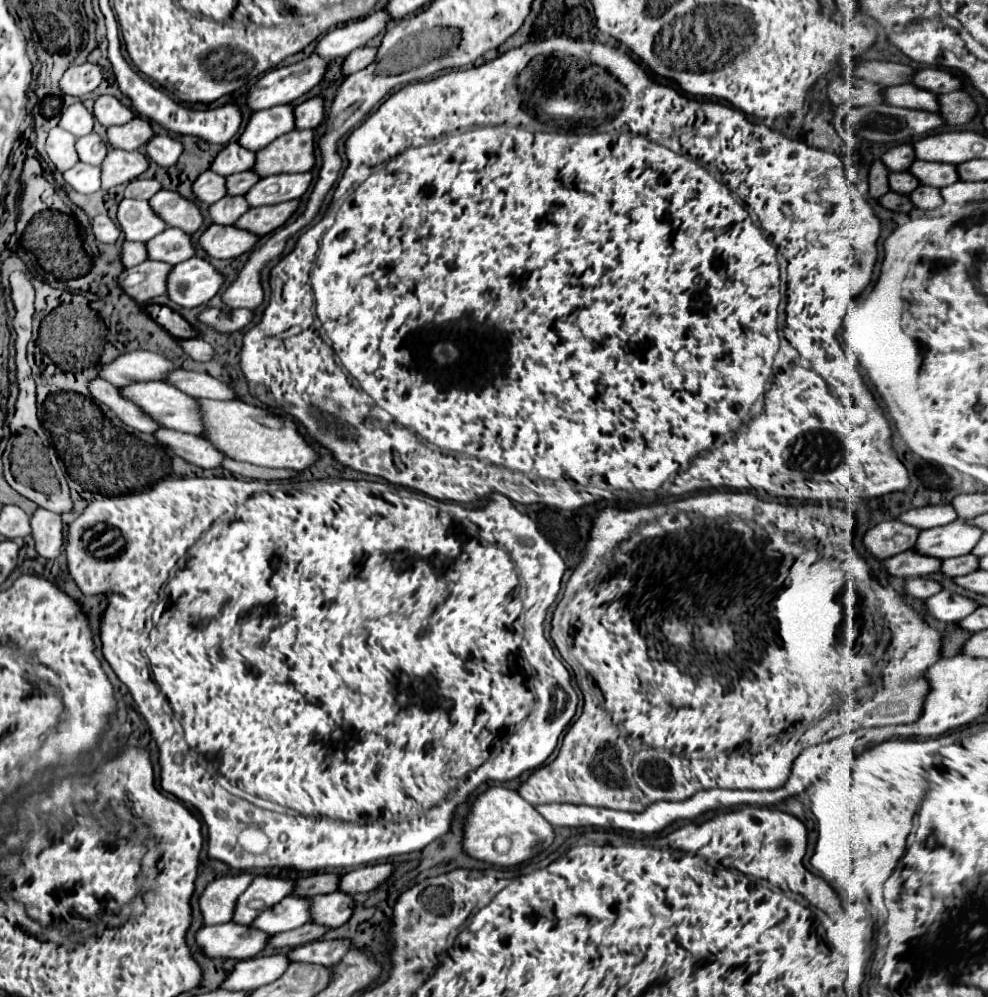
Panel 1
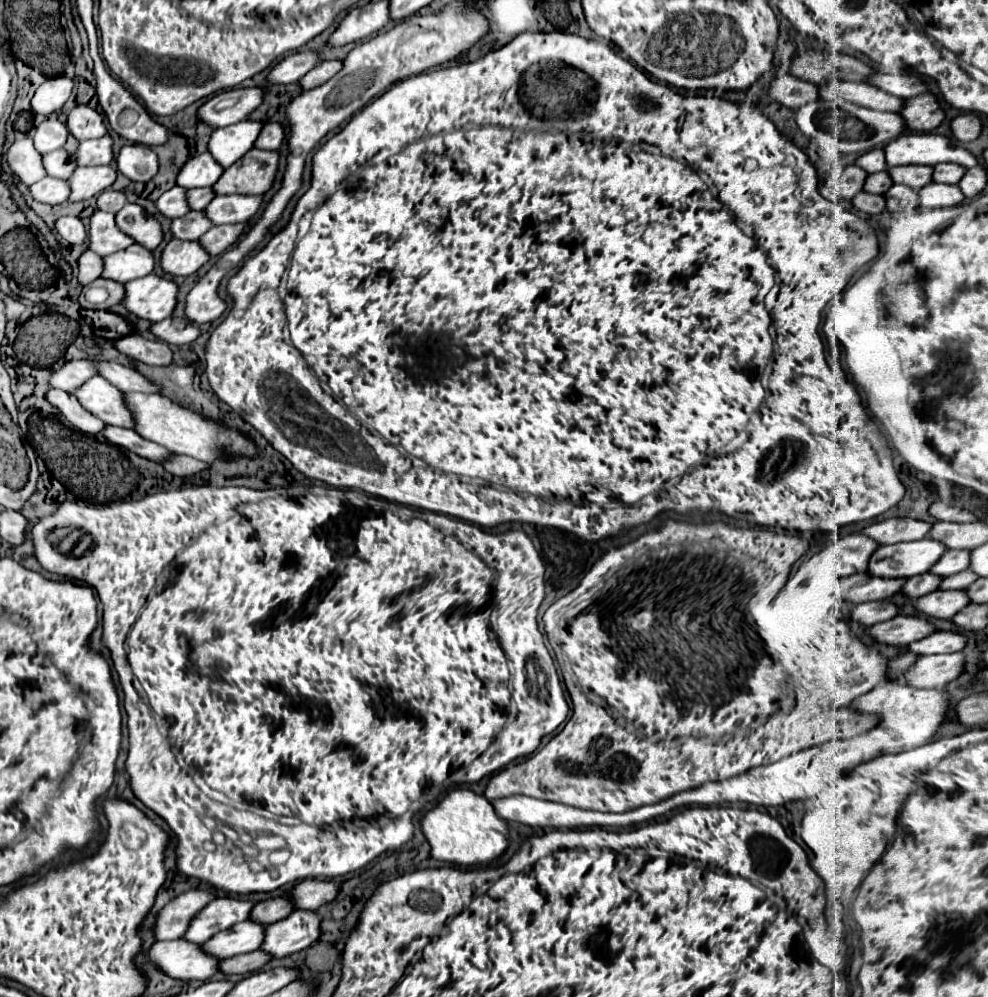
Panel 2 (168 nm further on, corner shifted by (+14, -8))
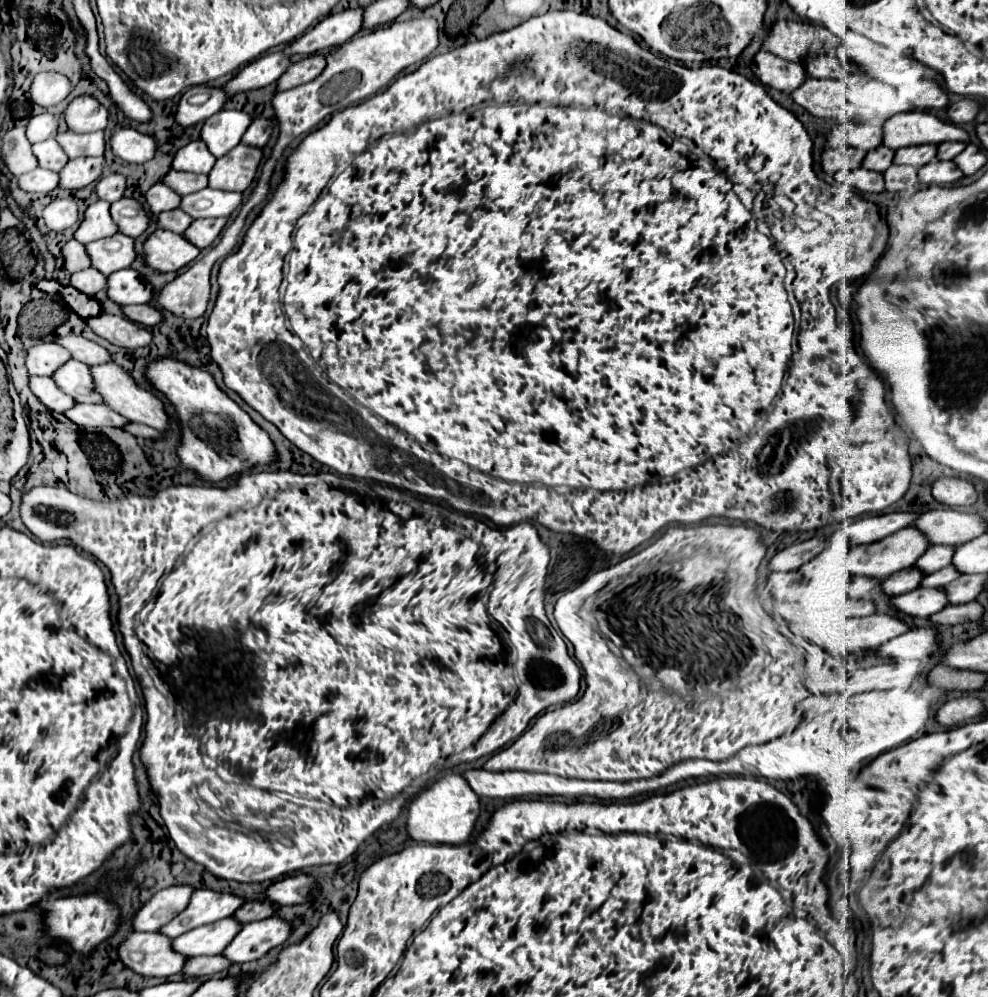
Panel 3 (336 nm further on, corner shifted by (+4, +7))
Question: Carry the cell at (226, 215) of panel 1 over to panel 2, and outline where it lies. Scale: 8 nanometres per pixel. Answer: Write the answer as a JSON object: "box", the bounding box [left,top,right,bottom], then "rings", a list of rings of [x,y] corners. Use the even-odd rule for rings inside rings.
{"box":[172,211,212,241],"rings":[[[188,211],[184,217],[178,217],[172,221],[172,235],[176,239],[194,241],[194,239],[200,239],[210,227],[212,223],[206,221],[206,215],[202,215],[200,211]]]}

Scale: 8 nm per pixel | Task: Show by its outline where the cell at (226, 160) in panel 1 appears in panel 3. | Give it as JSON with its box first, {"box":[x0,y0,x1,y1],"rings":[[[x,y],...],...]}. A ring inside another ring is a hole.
{"box":[172,140,216,174],"rings":[[[200,140],[188,142],[184,148],[180,148],[174,154],[172,168],[182,172],[194,172],[194,174],[208,174],[214,166],[216,158],[210,154],[206,144],[200,144]]]}

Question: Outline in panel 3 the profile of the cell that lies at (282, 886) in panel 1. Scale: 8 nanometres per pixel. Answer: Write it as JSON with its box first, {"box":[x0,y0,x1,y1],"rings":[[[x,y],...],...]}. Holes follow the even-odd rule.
{"box":[158,890,244,938],"rings":[[[194,890],[192,902],[188,902],[188,908],[184,908],[184,912],[180,912],[180,916],[174,916],[168,922],[168,926],[160,928],[158,932],[168,938],[180,936],[192,928],[228,918],[242,904],[244,904],[244,900],[234,894],[220,894],[214,890]]]}

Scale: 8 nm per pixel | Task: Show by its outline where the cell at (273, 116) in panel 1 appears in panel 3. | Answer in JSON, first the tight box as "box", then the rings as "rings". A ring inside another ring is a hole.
{"box":[200,110,250,158],"rings":[[[220,110],[204,122],[200,130],[200,140],[216,158],[220,158],[234,146],[238,146],[250,122],[250,116],[240,110]]]}

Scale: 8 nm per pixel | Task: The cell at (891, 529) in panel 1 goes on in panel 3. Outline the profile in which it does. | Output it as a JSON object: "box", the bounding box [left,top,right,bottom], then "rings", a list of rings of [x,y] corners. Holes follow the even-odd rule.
{"box":[768,538,826,572],"rings":[[[810,538],[810,540],[804,540],[800,544],[792,544],[792,546],[780,550],[768,562],[768,570],[770,572],[792,572],[792,570],[798,570],[802,564],[806,564],[808,560],[818,556],[824,548],[826,548],[824,538]]]}

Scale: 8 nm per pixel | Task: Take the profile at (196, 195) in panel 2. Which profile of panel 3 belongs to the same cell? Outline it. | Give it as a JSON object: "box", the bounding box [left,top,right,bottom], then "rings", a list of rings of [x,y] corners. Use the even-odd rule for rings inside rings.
{"box":[162,170,208,196],"rings":[[[170,170],[170,172],[162,178],[162,184],[168,184],[168,188],[172,188],[172,190],[178,192],[180,196],[184,196],[184,194],[192,194],[192,192],[198,192],[198,190],[206,188],[206,186],[208,186],[208,178],[206,178],[206,176],[188,174],[188,172]]]}

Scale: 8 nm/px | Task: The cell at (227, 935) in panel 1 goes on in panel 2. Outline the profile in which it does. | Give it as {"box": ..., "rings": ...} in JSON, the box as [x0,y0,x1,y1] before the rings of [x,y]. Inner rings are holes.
{"box":[150,939,220,981],"rings":[[[186,939],[174,941],[156,941],[150,949],[150,959],[174,979],[200,979],[206,981],[218,973],[220,959],[214,959],[210,953],[202,951],[200,945],[194,945]]]}

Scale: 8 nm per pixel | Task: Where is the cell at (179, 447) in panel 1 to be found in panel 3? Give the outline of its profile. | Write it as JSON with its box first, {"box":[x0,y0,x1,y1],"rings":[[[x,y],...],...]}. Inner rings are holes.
{"box":[62,404,128,428],"rings":[[[76,404],[68,410],[62,412],[68,420],[82,428],[104,428],[104,426],[114,426],[120,428],[128,420],[118,416],[114,410],[110,410],[104,404]]]}

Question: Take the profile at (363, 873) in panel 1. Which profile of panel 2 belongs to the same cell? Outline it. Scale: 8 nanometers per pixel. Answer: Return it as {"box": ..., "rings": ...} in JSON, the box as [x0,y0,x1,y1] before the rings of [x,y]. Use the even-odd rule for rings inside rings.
{"box":[292,881,340,911],"rings":[[[302,881],[292,889],[292,899],[298,909],[316,911],[318,907],[336,899],[340,887],[332,881]]]}

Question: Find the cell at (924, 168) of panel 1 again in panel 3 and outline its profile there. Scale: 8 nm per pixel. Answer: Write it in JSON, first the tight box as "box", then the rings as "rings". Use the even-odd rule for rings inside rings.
{"box":[894,144,936,166],"rings":[[[922,144],[922,146],[908,146],[908,148],[898,148],[894,162],[896,164],[910,164],[910,166],[924,166],[936,156],[936,144]]]}

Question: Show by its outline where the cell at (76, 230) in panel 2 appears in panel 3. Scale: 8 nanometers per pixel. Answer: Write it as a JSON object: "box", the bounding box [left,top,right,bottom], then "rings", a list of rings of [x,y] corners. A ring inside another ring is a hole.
{"box":[42,198,78,232],"rings":[[[56,198],[44,208],[42,218],[50,230],[60,232],[78,222],[78,206],[72,198]]]}

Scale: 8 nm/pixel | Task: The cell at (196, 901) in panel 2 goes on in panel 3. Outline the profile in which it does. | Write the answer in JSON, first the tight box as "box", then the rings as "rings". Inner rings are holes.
{"box":[132,886,192,932],"rings":[[[170,886],[156,892],[132,918],[134,932],[156,932],[164,924],[172,920],[172,916],[180,914],[190,900],[192,886]]]}

